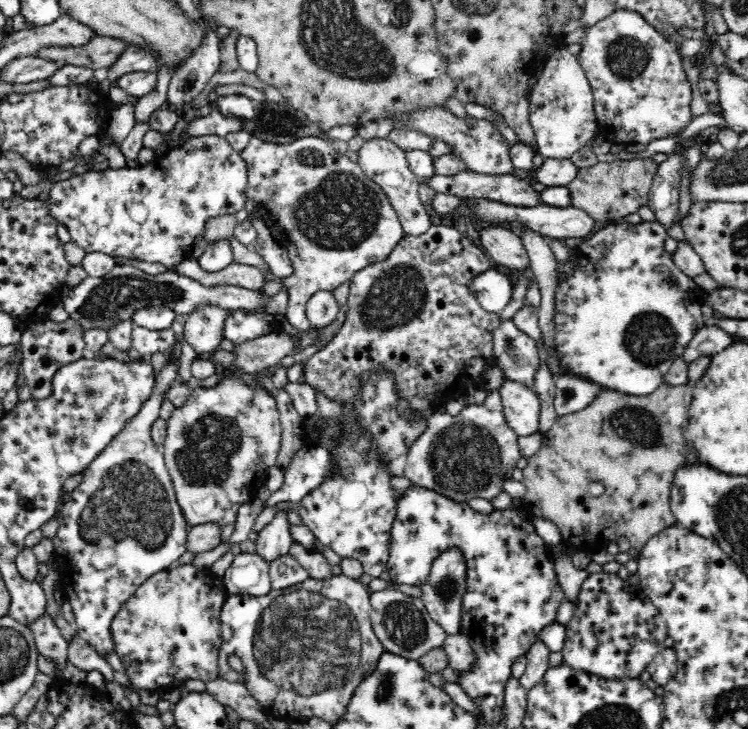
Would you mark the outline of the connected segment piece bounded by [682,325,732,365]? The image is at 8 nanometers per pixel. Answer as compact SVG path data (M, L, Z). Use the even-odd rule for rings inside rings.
M705 325L696 332L694 338L688 343L688 346L684 349L682 359L689 365L690 362L696 360L698 356L722 352L722 350L728 348L730 344L732 344L730 334L726 334L724 330L720 330L720 328L715 325Z

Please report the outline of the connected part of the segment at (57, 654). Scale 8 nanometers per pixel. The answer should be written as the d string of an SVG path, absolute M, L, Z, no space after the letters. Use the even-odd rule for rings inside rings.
M46 613L39 616L33 623L28 626L34 635L36 648L39 654L44 658L53 660L59 666L58 675L62 675L62 670L69 663L67 657L68 641L60 633L60 629L56 627L54 619Z

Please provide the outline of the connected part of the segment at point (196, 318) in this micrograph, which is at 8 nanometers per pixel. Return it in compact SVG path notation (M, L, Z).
M202 305L186 317L184 339L196 354L218 349L224 340L224 324L229 314L218 305Z

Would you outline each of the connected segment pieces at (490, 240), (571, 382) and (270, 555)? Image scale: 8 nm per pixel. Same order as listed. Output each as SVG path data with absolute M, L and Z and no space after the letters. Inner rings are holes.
M487 227L479 231L479 239L488 251L487 254L498 265L511 269L514 273L530 269L530 258L516 229Z
M562 373L555 382L554 406L557 415L564 416L590 406L603 392L603 388L576 373Z
M290 510L276 512L272 522L258 532L256 552L268 563L288 554L289 548L295 542L290 533L292 524L287 519L287 512Z

